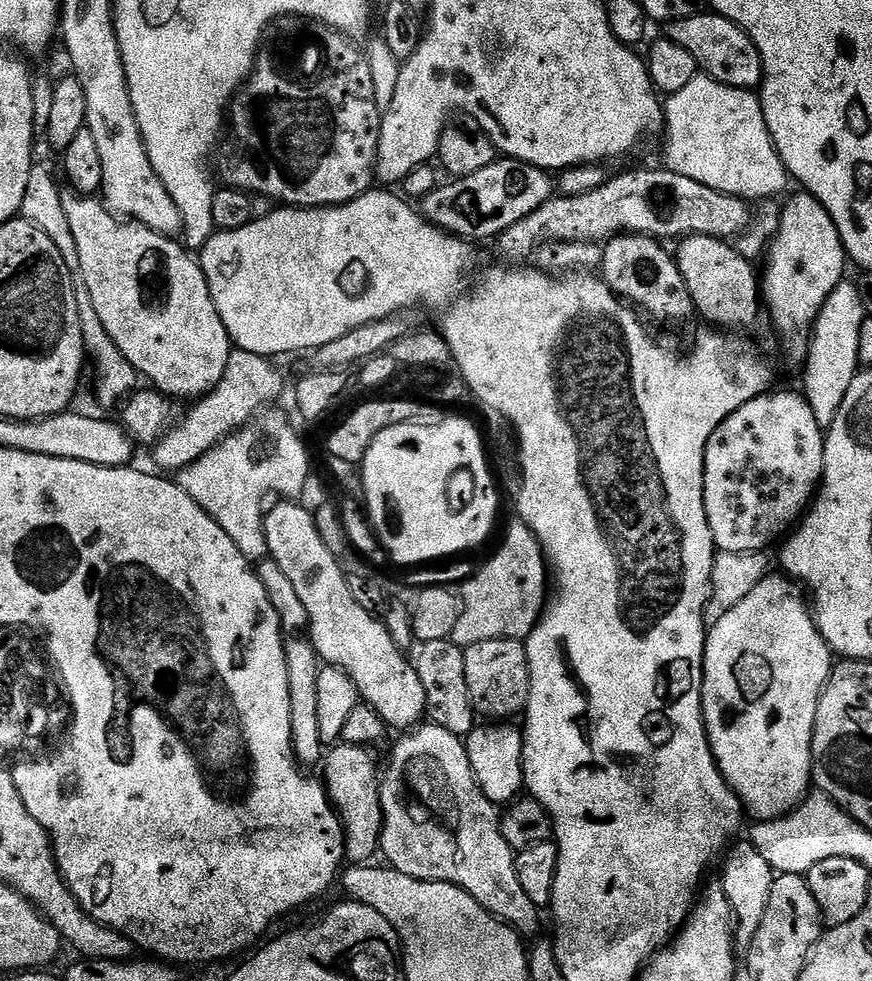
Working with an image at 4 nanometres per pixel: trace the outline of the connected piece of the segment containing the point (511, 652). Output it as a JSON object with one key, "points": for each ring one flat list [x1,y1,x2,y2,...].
{"points":[[487,640,486,642,478,642,477,644,471,644,468,648,464,649,464,657,466,658,466,690,470,690,470,702,472,703,472,708,475,710,477,717,480,718,491,718,493,721,496,722,504,722,507,721,509,718,514,718,510,716,516,716,519,717,521,713,525,711,528,707,528,687,530,686,530,674,528,673,528,649,526,647,524,640]]}

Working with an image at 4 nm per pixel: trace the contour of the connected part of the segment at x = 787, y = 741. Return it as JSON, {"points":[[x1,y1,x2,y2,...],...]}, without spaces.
{"points":[[769,574,765,576,738,606,734,606,728,612,719,613,716,625,709,627,704,641,704,728,708,732,708,744,712,748,712,757,724,776,724,781,731,786,736,797,740,799,743,811,748,812,756,822,767,822,778,816,785,815,802,800,809,791,812,778,812,735,814,734,814,722,818,714,818,702,820,695,824,693,824,684,828,681,829,674,834,667,834,653,828,647,828,643,822,638,814,619,813,609,802,591,801,585,787,575]]}

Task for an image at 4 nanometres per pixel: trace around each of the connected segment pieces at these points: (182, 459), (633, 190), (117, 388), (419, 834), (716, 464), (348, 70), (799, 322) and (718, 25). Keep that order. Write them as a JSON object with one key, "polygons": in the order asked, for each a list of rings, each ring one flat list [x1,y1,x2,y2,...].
{"polygons":[[[236,348,230,354,230,362,226,362,226,374,222,374,222,382,211,392,199,397,196,404,180,421,177,419,172,427,156,441,151,449,152,460,159,471,164,474,178,474,186,466,198,462,214,446,232,435,238,429,251,425,259,408,267,406,271,400,280,396,284,388,284,380,275,368,273,361,267,356,250,354,246,350]],[[667,170,624,172,613,180,612,177,605,179,602,186,581,196,560,194,547,200,534,214,510,226,510,230,499,237,498,244,501,254,508,259,505,261,524,262,545,242,607,242,621,234,653,238,713,236,731,241,747,230,752,218,749,201,710,190,710,186,694,182,694,178,682,178,682,174]],[[33,165,30,172,29,185,26,186,26,195,22,202,21,217,37,225,47,234,47,237,57,246,62,260,70,271,71,286,74,287,74,298,77,299,79,326,82,329,82,338,85,355,96,364,97,380,94,392,97,402,104,408,116,407,137,387,138,373,130,366,121,351,115,346,113,339,106,333,105,326,99,321,91,301,90,290,87,289,83,277,82,266,79,265,78,248,75,245,74,234,70,231,70,224,66,220,65,208,61,204,61,189,57,187,45,165]],[[431,722,411,729,392,748,388,765,383,765,380,778,381,835,380,852,391,867,419,880,446,882,466,890,497,920,512,925,517,932,527,934,540,924,541,913,536,904,526,898,526,890,516,877,516,858,512,847,502,838,497,805,483,794,470,770,464,741]],[[776,391,755,396,746,402,746,406,734,410,734,414,730,414,730,418,714,430,706,446,704,505,712,540,720,552,765,551,775,536,783,537,801,519,824,475,825,429,816,421,814,410,810,410,807,400,799,391]],[[281,18,268,25,266,39,263,41,262,47,258,53,256,67,252,69,252,74,248,78,248,83,236,93,230,105,230,128,236,131,236,152,240,156,236,156,228,164,228,180,226,180,227,187,238,188,242,192,255,194,257,197,269,196,270,199,276,200,277,205,291,206,293,208,333,208,336,204,345,204,354,198,358,198,366,191,373,187,374,177,376,175,376,154,378,152,378,138,380,137,380,118,382,115,382,104,376,101,376,80,372,77,372,64,355,48,353,41,349,37,344,36,334,28,328,28,318,20,310,20,307,18]],[[797,193,781,207,780,225,768,245,764,272,762,268,762,304,784,343,785,354,800,366,808,354,812,325,826,298,845,279,846,253,830,214,810,193]],[[702,10,696,16,673,20,666,28,667,39,673,40,682,50,694,58,697,69,711,80,735,88,759,89,764,78,762,58,758,46,734,22,724,16,717,16,711,10]]]}

